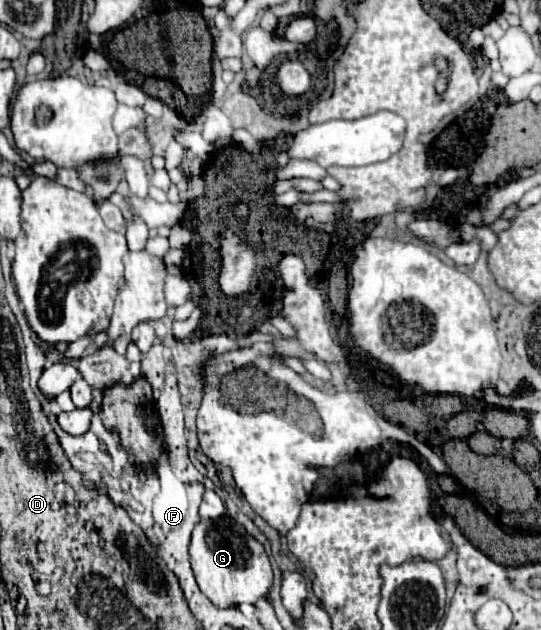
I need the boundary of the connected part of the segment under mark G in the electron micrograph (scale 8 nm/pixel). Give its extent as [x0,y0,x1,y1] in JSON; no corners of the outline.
[190,517,274,609]

